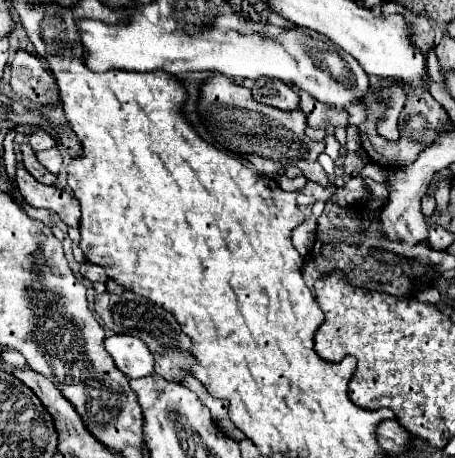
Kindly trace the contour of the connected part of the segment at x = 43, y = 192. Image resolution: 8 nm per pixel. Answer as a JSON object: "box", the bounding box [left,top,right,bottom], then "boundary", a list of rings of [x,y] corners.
{"box":[16,161,80,227],"boundary":[[[20,161],[16,165],[16,185],[18,185],[18,191],[24,195],[24,199],[32,207],[42,207],[42,209],[50,209],[50,211],[58,213],[62,217],[62,221],[68,223],[70,227],[78,227],[78,223],[80,223],[78,201],[68,191],[56,189],[52,185],[42,185],[22,165],[24,163],[20,163]]]}

